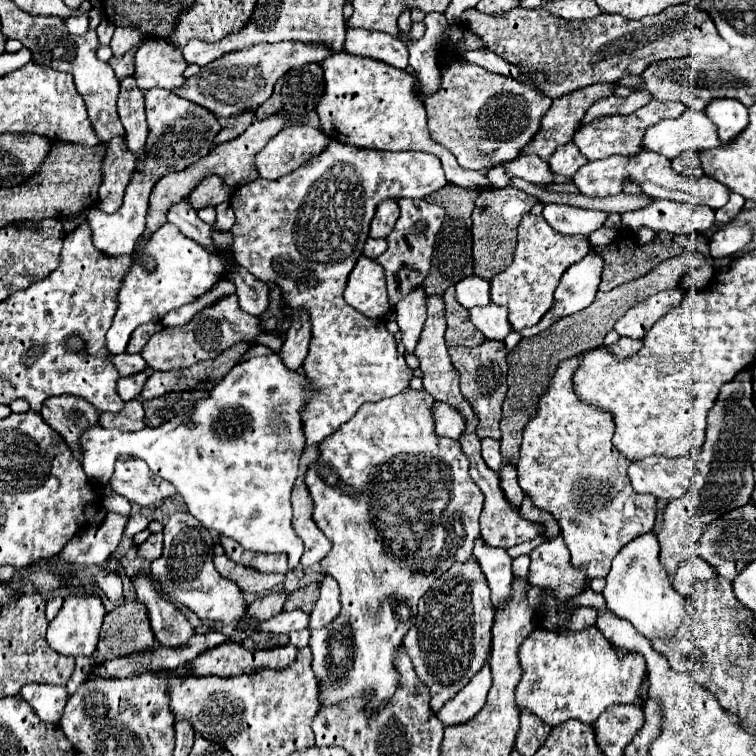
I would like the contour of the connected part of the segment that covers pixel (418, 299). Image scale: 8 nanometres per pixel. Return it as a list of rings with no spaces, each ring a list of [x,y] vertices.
[[[414,288],[400,304],[396,304],[396,322],[402,330],[402,344],[406,352],[414,352],[418,344],[418,336],[422,332],[426,320],[426,292],[424,288]]]

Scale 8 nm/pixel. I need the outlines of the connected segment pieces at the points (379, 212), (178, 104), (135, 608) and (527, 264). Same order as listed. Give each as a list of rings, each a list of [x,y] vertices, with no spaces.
[[[396,200],[380,202],[376,208],[376,216],[372,218],[372,224],[370,224],[370,236],[386,238],[392,232],[398,216],[400,216],[400,208],[398,208]]]
[[[150,88],[144,92],[144,108],[146,108],[146,120],[148,120],[148,152],[146,160],[142,166],[136,166],[132,180],[128,182],[125,190],[122,208],[114,214],[106,214],[100,208],[90,210],[86,220],[92,226],[92,242],[98,250],[108,252],[110,256],[120,256],[120,254],[130,254],[134,250],[136,238],[142,234],[144,224],[146,224],[146,206],[148,206],[148,196],[156,180],[166,176],[166,172],[180,172],[194,164],[201,157],[206,156],[214,147],[214,136],[220,130],[218,118],[208,112],[206,108],[178,98],[168,90],[162,88]]]
[[[124,602],[104,616],[96,656],[100,660],[110,660],[142,650],[152,650],[154,644],[156,638],[150,628],[144,604]]]
[[[526,214],[518,226],[518,246],[512,264],[490,280],[490,300],[508,308],[508,322],[514,330],[534,326],[554,302],[554,290],[568,266],[590,252],[586,236],[564,236],[556,232],[542,216]]]

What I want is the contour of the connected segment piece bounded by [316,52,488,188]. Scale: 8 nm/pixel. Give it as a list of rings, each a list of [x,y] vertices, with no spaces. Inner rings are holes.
[[[348,52],[332,54],[322,62],[324,68],[324,96],[316,104],[320,116],[320,130],[344,144],[376,150],[422,150],[434,154],[446,172],[446,180],[466,188],[488,188],[482,172],[460,168],[456,158],[440,144],[430,140],[426,126],[426,110],[414,92],[416,76],[398,70],[382,60],[352,56]]]

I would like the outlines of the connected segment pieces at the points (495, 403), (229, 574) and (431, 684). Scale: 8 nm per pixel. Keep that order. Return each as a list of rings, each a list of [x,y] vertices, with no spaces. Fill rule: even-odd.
[[[484,340],[482,344],[474,348],[464,348],[456,346],[450,348],[450,358],[456,370],[460,372],[460,390],[462,396],[472,404],[476,416],[480,418],[478,424],[478,436],[480,438],[496,438],[500,440],[500,420],[502,420],[502,402],[506,398],[506,374],[508,374],[508,364],[506,364],[506,346],[502,340]]]
[[[216,556],[214,566],[220,576],[224,576],[226,580],[234,580],[244,594],[262,594],[284,582],[284,574],[262,574],[254,568],[236,564],[226,556]]]
[[[476,560],[456,562],[420,598],[416,624],[404,636],[404,648],[412,658],[418,678],[430,690],[430,708],[436,714],[470,678],[488,662],[492,648],[494,608],[488,600],[488,582]]]

